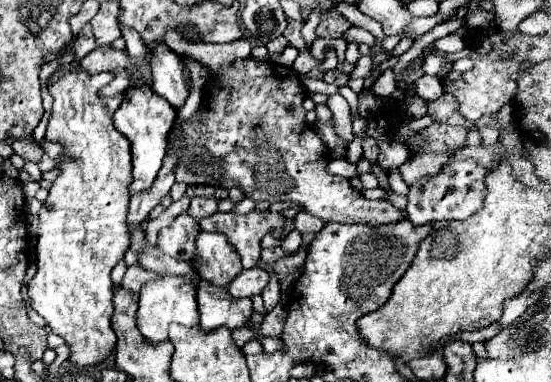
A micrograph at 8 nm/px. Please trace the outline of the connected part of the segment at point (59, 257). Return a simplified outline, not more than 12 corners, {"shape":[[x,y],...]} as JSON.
{"shape":[[50,76],[62,146],[38,214],[32,308],[76,366],[116,344],[130,246],[124,92]]}

